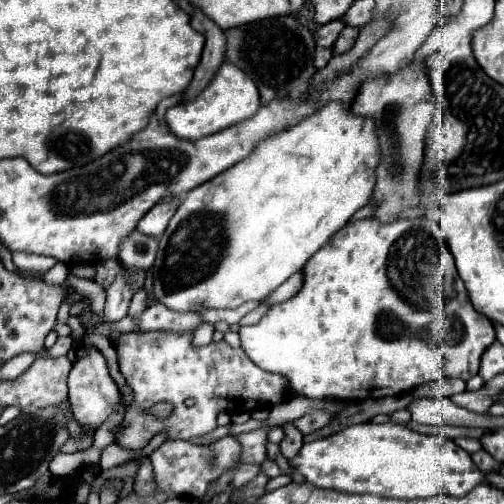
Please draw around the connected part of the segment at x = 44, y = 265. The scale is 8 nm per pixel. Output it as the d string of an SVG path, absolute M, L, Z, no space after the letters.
M11 252L13 256L13 264L17 268L23 270L39 270L39 272L47 272L51 266L55 266L53 258L45 258L45 256L35 256L35 254L25 254L25 252Z

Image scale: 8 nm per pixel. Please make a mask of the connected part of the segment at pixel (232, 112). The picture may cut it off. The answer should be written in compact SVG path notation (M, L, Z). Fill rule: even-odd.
M225 62L217 70L215 80L211 80L209 86L197 98L169 108L165 114L165 120L177 138L199 140L255 116L257 110L259 110L259 90L251 80L251 76L239 70L237 66L231 66Z

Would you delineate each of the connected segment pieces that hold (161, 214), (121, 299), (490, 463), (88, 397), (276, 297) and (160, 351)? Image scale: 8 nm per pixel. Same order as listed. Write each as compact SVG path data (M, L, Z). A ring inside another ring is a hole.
M175 198L173 202L159 202L155 204L141 220L139 220L139 232L145 236L155 236L159 238L163 234L163 230L167 228L167 222L171 220L171 214L175 214L179 206L179 198Z
M117 276L111 286L107 286L107 302L105 302L105 318L109 322L117 322L127 316L129 302L133 298L133 290L129 286L127 276Z
M479 450L477 454L473 454L473 460L477 462L477 466L479 466L479 470L483 474L487 474L487 472L499 472L501 470L501 464L497 460L493 460L485 450Z
M97 348L73 364L73 368L69 372L69 402L73 406L75 420L79 424L93 426L93 428L99 428L107 420L107 416L115 412L117 402L119 402L119 388L109 374L105 356Z
M297 272L297 274L293 274L289 280L285 280L273 294L269 294L263 302L267 302L267 304L277 304L277 302L289 300L289 298L293 298L293 296L301 290L301 286L303 286L303 274Z
M161 330L143 332L143 334L129 332L129 334L121 336L117 354L119 354L119 370L125 378L125 382L129 384L129 388L133 390L133 404L127 406L121 434L115 440L115 444L119 444L121 448L127 448L127 450L143 450L151 442L155 432L165 432L167 438L189 440L189 438L213 432L217 428L219 412L229 412L229 414L239 412L241 406L243 406L243 412L251 412L255 408L273 408L273 406L287 402L287 398L289 398L287 378L261 370L245 356L245 352L241 348L231 348L225 340L217 342L217 344L195 348L195 346L191 346L191 338L183 336L183 334L161 332ZM187 398L193 398L193 406L185 404ZM163 400L171 402L175 406L175 410L167 420L157 420L147 410L153 404L163 402Z

